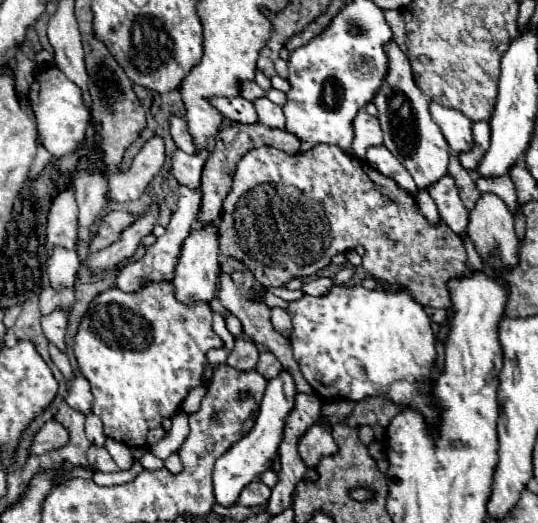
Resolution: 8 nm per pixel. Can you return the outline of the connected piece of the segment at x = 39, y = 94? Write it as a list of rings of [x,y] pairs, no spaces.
[[[56,65],[42,69],[36,75],[34,85],[28,99],[36,117],[36,127],[42,145],[57,158],[72,153],[86,139],[86,127],[90,123],[90,113],[84,105],[82,89],[76,83],[72,83],[64,73],[60,73]]]

